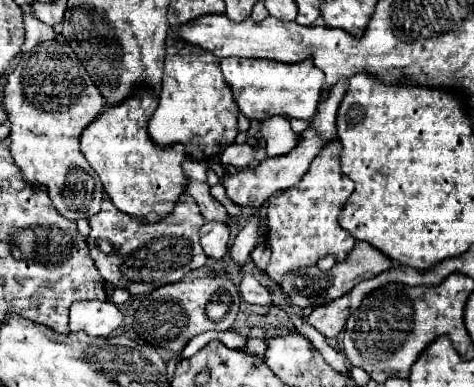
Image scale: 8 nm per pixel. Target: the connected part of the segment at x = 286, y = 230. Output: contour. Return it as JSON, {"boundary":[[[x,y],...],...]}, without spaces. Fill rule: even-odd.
{"boundary":[[[339,139],[325,143],[303,179],[285,193],[269,199],[267,245],[271,247],[271,263],[267,267],[267,275],[275,283],[281,283],[283,277],[295,269],[317,265],[325,255],[333,255],[335,261],[345,261],[355,247],[355,237],[339,225],[343,205],[353,193],[353,181],[341,171],[339,153]]]}

